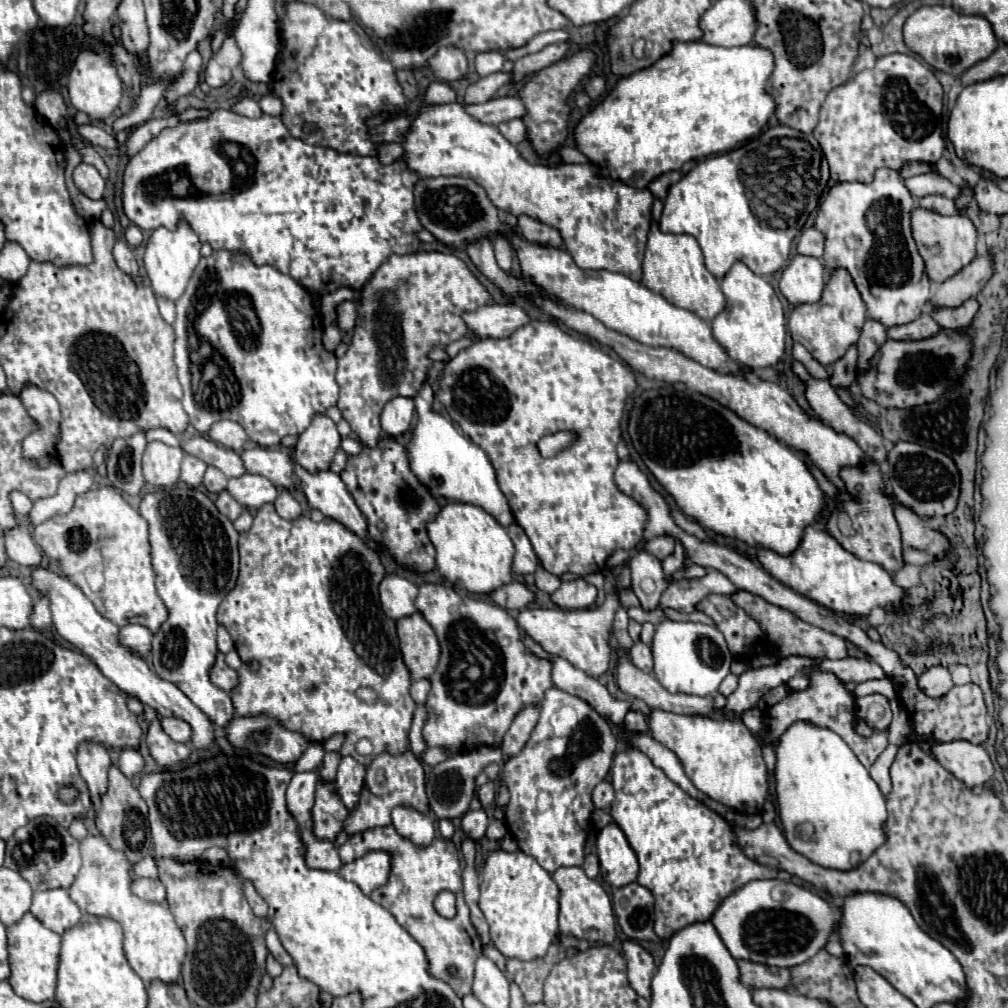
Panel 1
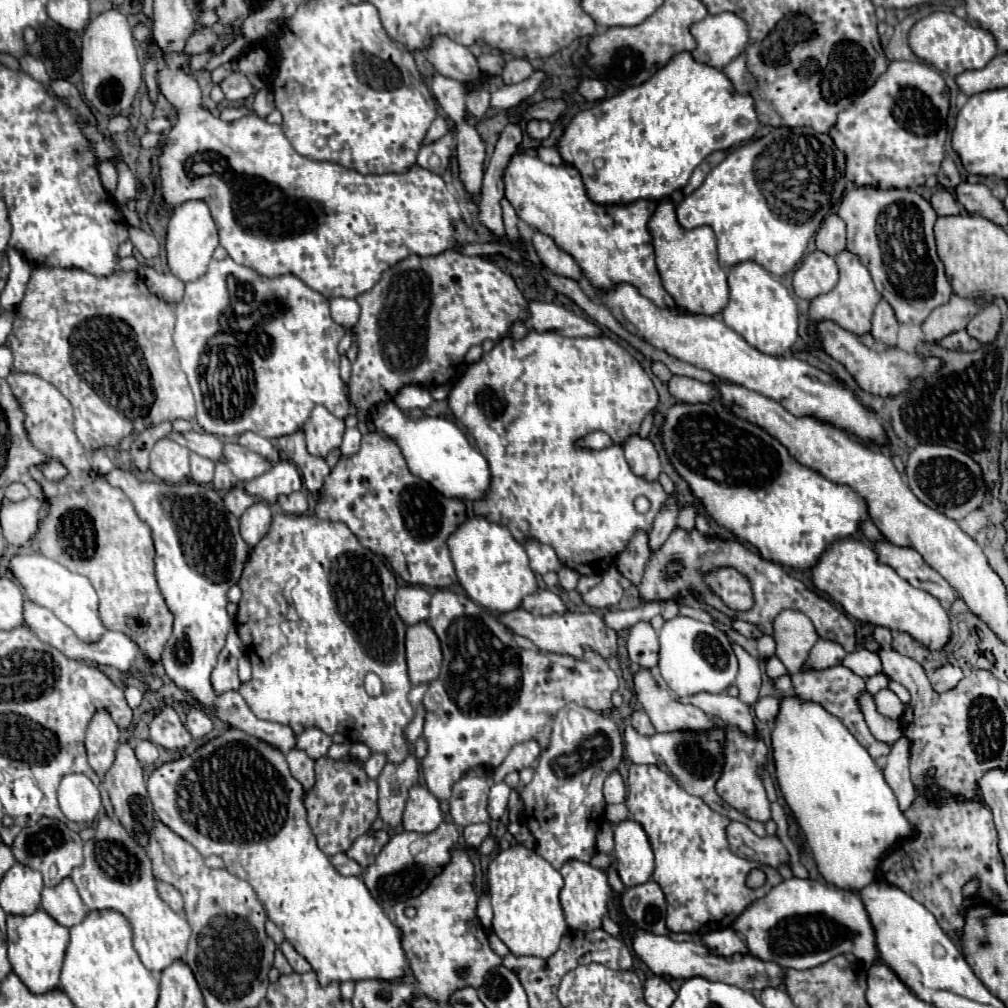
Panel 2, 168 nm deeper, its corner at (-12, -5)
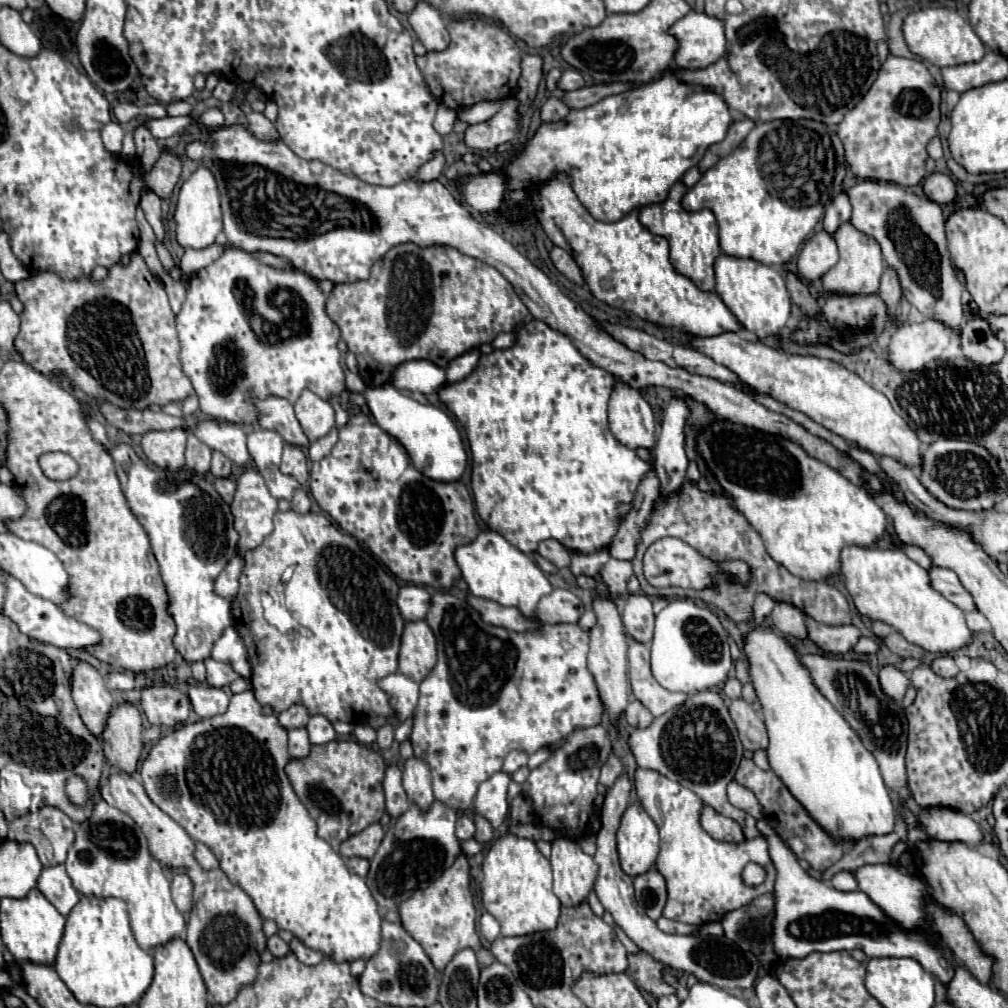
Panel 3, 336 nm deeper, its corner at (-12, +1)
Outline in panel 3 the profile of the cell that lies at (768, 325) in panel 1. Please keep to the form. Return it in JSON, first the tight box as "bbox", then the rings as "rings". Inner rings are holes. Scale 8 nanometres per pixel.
{"bbox":[714,255,792,337],"rings":[[[718,255],[714,261],[716,271],[716,293],[722,297],[722,301],[730,307],[730,311],[738,317],[742,327],[758,337],[776,335],[788,321],[792,301],[786,291],[784,275],[791,272],[787,267],[782,271],[776,271],[768,265],[762,265],[754,259],[738,259],[730,255]]]}

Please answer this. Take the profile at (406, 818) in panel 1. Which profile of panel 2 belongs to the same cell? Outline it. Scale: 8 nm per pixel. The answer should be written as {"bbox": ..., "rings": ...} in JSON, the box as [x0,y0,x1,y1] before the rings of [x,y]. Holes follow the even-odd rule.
{"bbox":[404,785,444,833],"rings":[[[414,785],[404,811],[404,831],[432,833],[442,821],[444,817],[440,813],[440,801],[436,801],[436,797],[424,785]]]}

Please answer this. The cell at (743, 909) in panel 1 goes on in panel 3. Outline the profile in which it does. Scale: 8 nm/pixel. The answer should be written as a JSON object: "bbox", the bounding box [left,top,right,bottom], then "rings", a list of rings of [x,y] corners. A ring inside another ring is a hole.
{"bbox":[756,819,954,985],"rings":[[[758,819],[756,827],[768,843],[770,859],[776,867],[776,917],[774,917],[774,935],[772,945],[778,957],[806,957],[814,951],[852,951],[862,949],[870,959],[872,957],[912,957],[922,963],[922,967],[934,975],[942,985],[948,985],[954,975],[948,969],[942,969],[936,949],[926,941],[922,931],[904,931],[894,919],[890,919],[874,901],[862,891],[836,891],[810,877],[798,863],[798,857],[792,855],[790,847],[772,831],[766,819]]]}

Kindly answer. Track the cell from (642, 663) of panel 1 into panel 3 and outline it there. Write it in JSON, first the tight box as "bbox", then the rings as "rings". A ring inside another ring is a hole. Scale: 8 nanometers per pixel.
{"bbox":[622,595,654,643],"rings":[[[628,595],[622,621],[632,639],[648,643],[654,633],[654,611],[652,611],[650,597],[648,595]]]}

